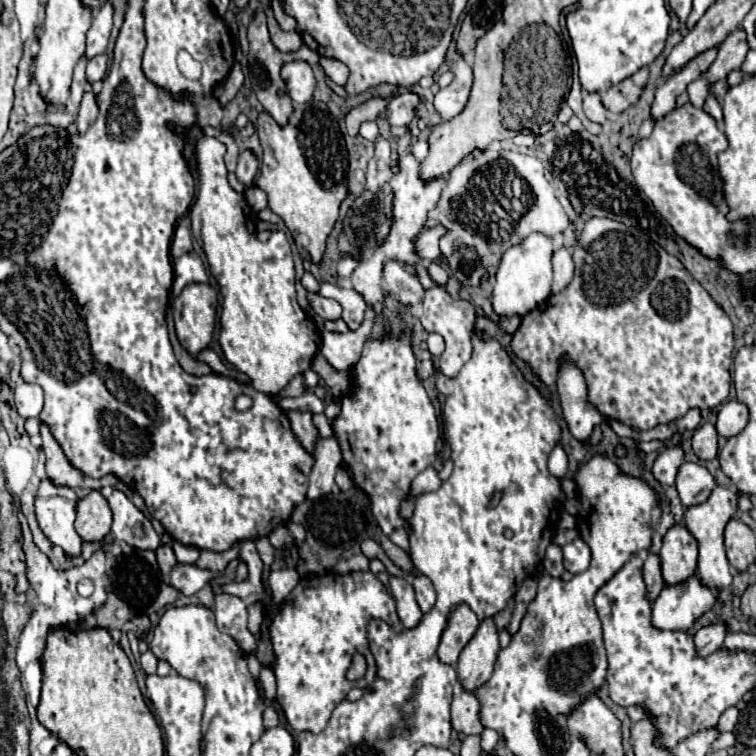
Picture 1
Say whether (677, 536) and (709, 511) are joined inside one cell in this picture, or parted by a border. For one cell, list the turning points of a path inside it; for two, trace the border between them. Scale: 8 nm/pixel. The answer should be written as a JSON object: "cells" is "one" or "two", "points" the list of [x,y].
{"cells":"two","points":[[684,522],[687,531],[690,531],[691,535],[694,535],[694,538],[698,541],[698,567],[696,573]]}

